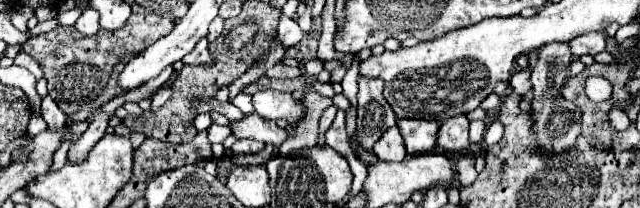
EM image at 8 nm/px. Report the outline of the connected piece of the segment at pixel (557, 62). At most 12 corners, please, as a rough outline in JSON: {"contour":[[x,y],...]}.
{"contour":[[566,42],[538,50],[534,130],[544,154],[580,134],[580,110],[560,90],[572,62]]}

